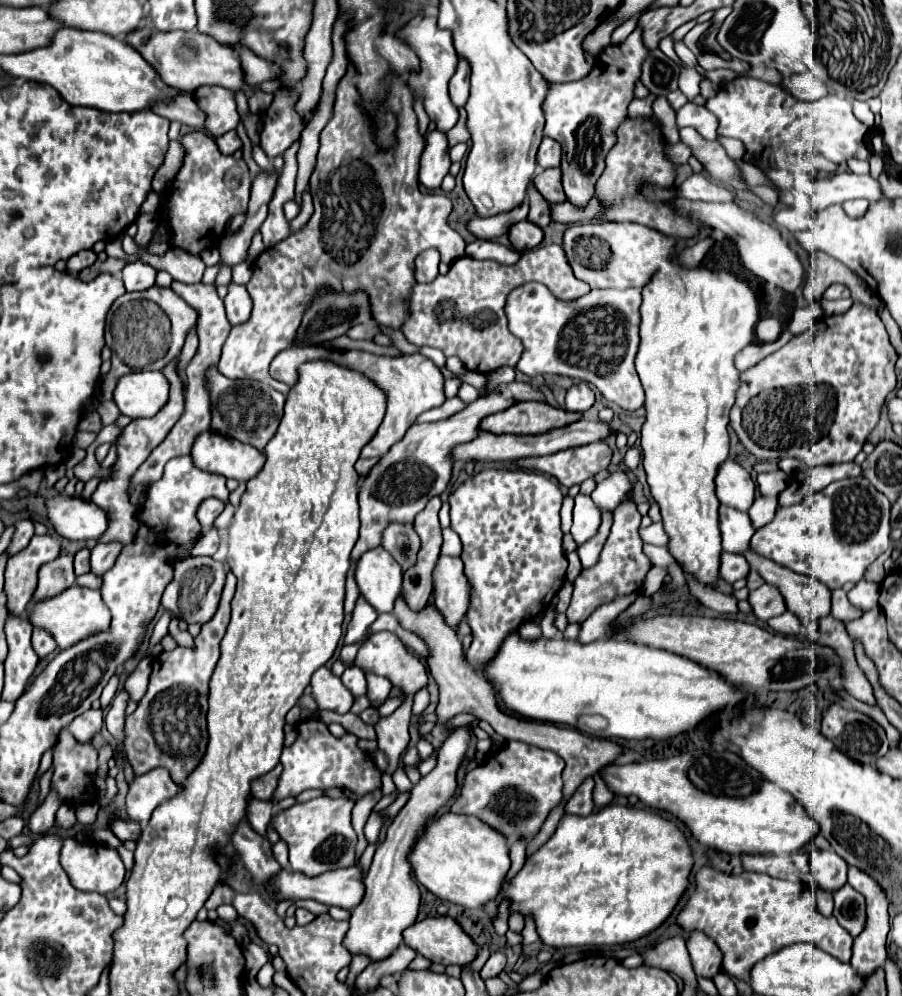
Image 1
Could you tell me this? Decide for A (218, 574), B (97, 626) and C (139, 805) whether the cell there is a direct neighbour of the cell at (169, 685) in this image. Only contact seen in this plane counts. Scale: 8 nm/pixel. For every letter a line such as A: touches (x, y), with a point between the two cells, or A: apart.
A: touches (220, 595)
B: apart
C: touches (165, 768)

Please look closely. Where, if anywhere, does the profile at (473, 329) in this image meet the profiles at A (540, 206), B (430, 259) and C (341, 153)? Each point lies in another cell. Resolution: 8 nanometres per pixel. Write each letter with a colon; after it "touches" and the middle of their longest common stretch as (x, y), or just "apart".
A: apart
B: touches (429, 281)
C: touches (408, 305)

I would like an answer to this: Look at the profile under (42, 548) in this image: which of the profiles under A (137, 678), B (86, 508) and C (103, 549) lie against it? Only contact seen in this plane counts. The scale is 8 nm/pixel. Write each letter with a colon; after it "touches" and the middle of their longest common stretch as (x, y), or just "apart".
A: apart
B: touches (56, 533)
C: apart

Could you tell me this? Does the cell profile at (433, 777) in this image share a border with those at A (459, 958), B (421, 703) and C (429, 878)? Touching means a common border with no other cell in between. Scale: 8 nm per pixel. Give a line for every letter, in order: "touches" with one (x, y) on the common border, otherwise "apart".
A: touches (406, 928)
B: apart
C: touches (413, 849)

